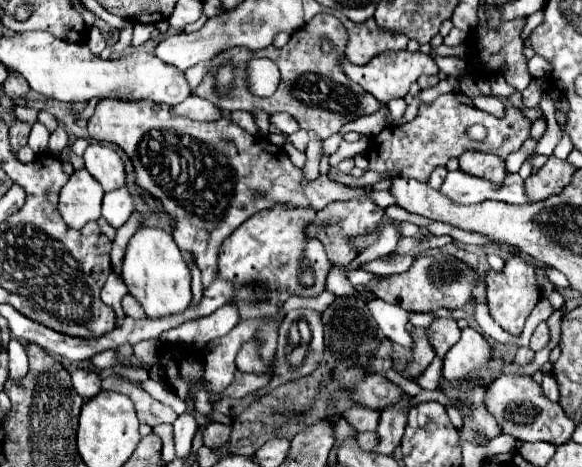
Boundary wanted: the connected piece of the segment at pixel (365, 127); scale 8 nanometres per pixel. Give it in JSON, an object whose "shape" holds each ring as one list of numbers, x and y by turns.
{"shape":[[382,104,376,113,346,123,346,125,341,127,339,132,345,134,350,131,355,131,364,134,367,137,377,135,385,128,384,115,386,106,386,104]]}

